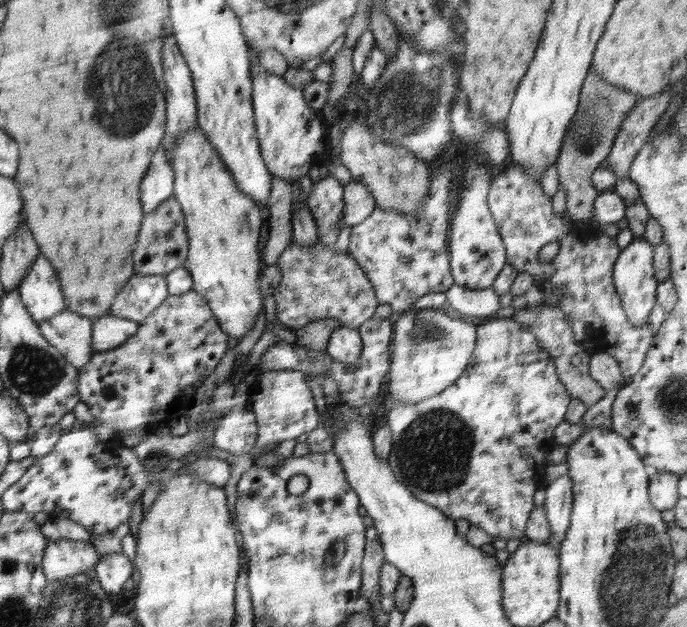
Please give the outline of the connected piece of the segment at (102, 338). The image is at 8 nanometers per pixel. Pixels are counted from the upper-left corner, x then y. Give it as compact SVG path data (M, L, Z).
M105 315L91 326L91 352L105 352L121 346L137 332L140 324L132 320Z

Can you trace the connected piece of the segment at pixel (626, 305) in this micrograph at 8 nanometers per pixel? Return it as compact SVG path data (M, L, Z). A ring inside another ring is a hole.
M644 238L633 239L626 248L620 250L613 268L613 281L621 306L627 320L636 327L649 325L649 316L657 302L658 279L654 277L654 247Z

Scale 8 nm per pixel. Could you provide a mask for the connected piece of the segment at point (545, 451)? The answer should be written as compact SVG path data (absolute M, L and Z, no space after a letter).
M512 317L486 320L484 324L477 326L476 345L471 356L470 363L466 365L462 375L440 394L422 399L416 404L400 403L400 401L394 403L386 420L392 432L391 452L387 462L398 483L406 486L406 490L409 490L418 500L438 507L450 520L468 520L470 524L480 527L494 538L503 538L506 541L510 538L523 539L530 513L536 507L534 494L538 490L538 481L545 478L546 468L550 464L546 457L549 455L550 448L559 445L557 431L560 423L564 422L571 396L568 395L564 384L557 376L554 358L550 357L550 354L540 345L534 334L531 334L524 325L516 323Z

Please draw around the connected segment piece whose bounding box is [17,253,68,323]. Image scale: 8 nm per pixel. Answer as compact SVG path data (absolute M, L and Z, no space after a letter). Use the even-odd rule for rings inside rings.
M40 253L20 281L17 290L26 311L36 323L52 319L66 309L64 294L48 259Z

